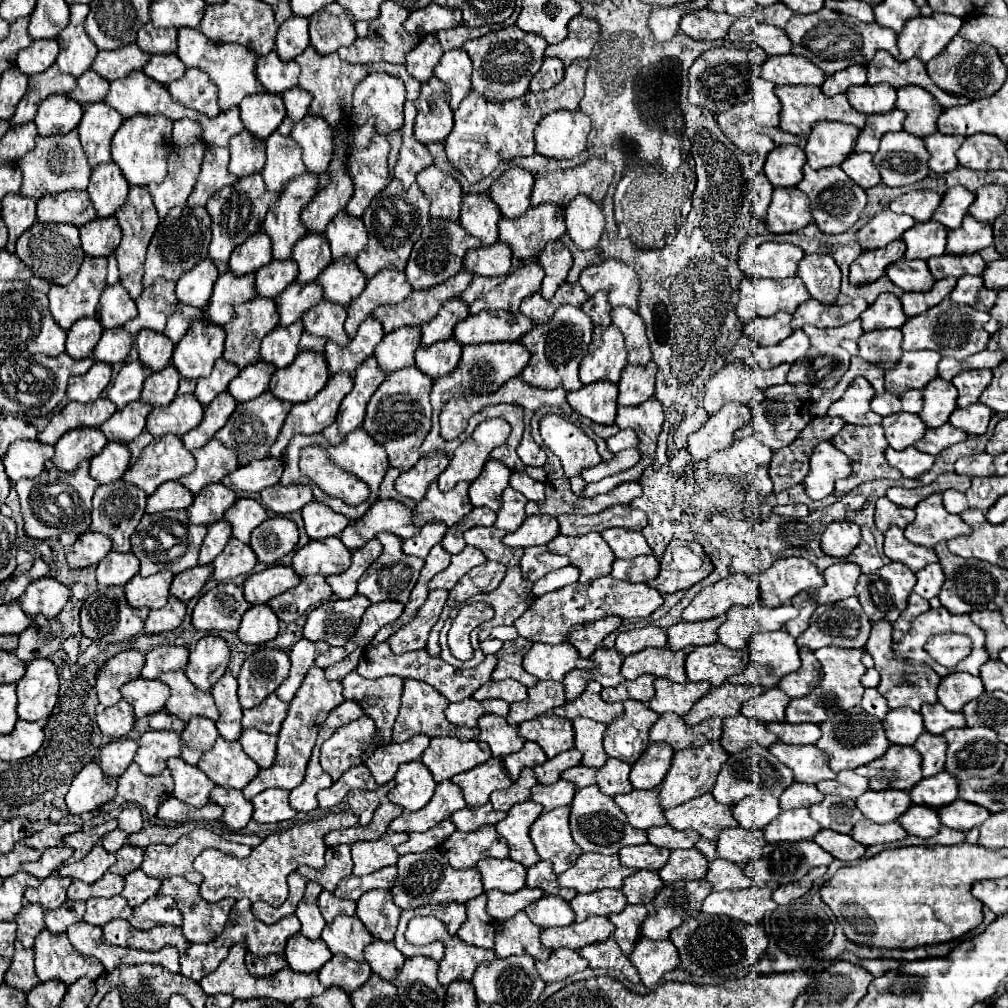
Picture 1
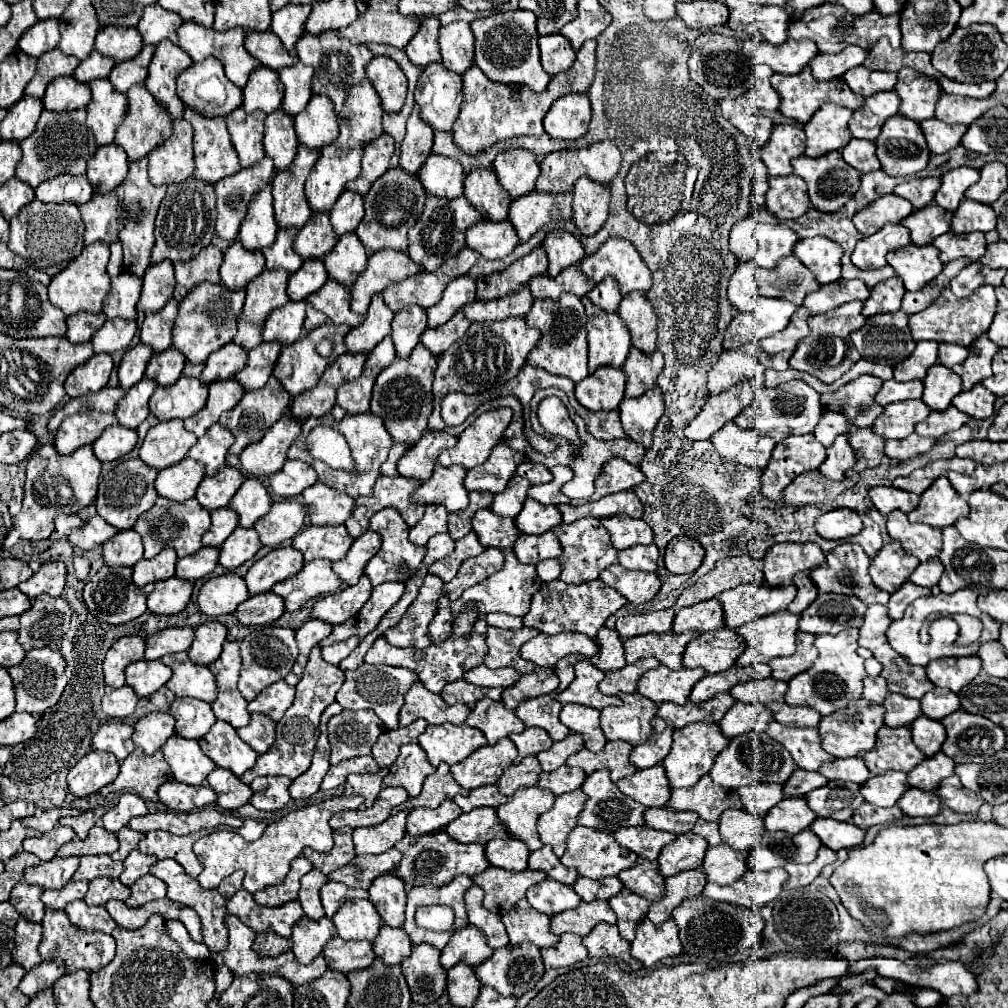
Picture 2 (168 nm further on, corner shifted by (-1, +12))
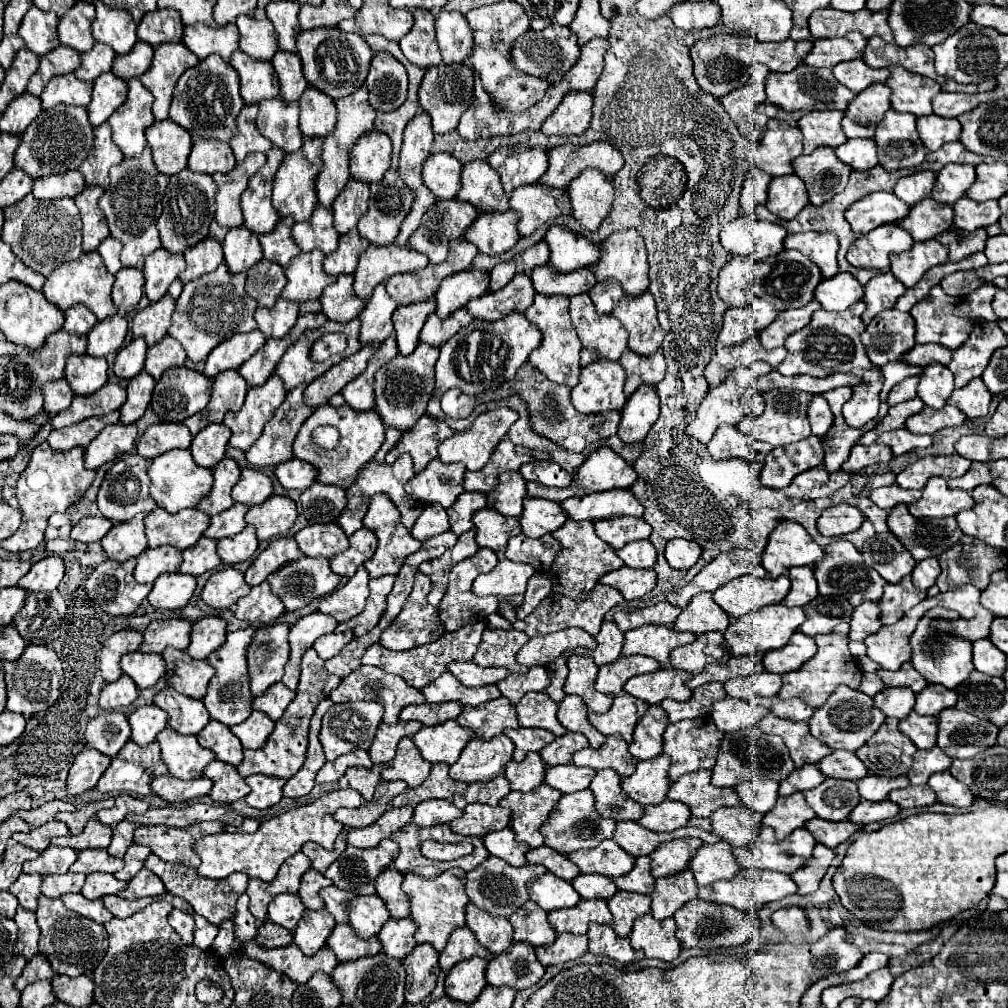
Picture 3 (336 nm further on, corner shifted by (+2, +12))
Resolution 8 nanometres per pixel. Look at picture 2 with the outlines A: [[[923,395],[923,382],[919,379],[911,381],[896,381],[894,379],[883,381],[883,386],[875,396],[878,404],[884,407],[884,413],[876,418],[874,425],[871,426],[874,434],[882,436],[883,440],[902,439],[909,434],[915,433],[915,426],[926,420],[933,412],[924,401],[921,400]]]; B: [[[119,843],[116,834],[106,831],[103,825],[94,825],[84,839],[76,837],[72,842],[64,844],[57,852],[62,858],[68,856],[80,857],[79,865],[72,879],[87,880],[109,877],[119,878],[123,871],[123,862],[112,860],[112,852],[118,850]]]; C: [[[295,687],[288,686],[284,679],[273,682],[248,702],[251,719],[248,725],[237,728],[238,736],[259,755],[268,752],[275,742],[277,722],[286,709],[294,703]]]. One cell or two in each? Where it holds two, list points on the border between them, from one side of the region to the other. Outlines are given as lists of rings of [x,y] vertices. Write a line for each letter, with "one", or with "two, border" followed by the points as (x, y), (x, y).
A: two, border (920, 399), (912, 398), (893, 401), (884, 407)
B: two, border (110, 855), (107, 853), (86, 854), (80, 857)
C: two, border (251, 713), (264, 713), (276, 722)

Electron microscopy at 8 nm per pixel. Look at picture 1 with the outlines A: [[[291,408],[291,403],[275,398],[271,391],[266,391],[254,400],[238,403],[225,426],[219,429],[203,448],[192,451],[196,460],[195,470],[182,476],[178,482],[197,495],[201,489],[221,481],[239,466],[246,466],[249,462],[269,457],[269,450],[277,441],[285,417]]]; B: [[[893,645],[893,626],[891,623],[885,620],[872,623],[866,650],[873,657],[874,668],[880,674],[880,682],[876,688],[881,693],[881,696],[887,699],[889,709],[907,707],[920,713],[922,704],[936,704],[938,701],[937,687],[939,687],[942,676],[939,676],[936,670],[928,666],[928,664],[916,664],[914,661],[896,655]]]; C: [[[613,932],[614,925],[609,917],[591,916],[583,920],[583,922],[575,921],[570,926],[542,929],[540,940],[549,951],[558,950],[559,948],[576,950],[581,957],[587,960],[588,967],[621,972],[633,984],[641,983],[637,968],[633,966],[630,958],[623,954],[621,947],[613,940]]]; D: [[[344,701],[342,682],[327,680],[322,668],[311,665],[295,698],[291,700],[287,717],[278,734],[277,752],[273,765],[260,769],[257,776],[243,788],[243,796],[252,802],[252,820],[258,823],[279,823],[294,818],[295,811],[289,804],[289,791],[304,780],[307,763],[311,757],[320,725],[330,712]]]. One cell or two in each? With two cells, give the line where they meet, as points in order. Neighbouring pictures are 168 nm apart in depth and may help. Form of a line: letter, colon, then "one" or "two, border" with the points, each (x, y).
A: two, border (214, 437), (217, 437), (234, 453), (239, 465)
B: one
C: two, border (611, 938), (590, 943), (577, 950)
D: two, border (288, 791), (277, 787), (263, 789), (250, 801)

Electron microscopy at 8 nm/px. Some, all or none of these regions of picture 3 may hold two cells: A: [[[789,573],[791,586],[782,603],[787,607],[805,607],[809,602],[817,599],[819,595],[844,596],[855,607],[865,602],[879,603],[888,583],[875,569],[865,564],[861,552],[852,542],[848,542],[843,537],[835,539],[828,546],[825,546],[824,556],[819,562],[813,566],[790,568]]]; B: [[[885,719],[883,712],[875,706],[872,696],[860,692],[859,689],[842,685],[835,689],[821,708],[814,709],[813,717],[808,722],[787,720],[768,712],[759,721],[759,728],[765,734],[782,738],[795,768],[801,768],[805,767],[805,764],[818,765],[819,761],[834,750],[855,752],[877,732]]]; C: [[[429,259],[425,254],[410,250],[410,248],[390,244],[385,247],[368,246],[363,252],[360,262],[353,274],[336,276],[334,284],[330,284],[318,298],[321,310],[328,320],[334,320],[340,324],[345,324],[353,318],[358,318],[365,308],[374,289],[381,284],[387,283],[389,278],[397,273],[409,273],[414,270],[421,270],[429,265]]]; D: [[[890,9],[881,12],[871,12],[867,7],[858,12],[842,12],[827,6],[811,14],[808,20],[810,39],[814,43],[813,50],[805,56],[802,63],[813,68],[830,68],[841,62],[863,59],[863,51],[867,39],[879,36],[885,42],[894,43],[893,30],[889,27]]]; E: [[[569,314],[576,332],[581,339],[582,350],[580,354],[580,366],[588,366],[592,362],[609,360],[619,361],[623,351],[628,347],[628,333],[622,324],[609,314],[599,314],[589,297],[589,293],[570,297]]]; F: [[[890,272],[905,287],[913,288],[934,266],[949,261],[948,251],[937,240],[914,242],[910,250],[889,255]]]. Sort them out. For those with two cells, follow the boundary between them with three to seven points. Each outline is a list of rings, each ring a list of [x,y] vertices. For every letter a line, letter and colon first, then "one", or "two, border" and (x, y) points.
A: two, border (812, 566), (817, 591), (820, 594)
B: two, border (808, 722), (809, 733), (833, 750)
C: two, border (352, 275), (354, 294), (365, 303)
D: two, border (866, 39), (858, 31), (850, 31), (841, 37), (823, 38), (814, 43)
E: one
F: one

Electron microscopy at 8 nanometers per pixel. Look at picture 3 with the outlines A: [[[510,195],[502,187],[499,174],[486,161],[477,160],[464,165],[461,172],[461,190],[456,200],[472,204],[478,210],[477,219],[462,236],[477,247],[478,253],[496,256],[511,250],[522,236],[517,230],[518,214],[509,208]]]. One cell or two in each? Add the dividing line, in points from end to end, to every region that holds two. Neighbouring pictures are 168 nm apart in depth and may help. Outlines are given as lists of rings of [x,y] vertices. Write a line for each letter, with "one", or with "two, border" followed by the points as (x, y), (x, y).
A: two, border (510, 209), (504, 211), (480, 211), (478, 213)

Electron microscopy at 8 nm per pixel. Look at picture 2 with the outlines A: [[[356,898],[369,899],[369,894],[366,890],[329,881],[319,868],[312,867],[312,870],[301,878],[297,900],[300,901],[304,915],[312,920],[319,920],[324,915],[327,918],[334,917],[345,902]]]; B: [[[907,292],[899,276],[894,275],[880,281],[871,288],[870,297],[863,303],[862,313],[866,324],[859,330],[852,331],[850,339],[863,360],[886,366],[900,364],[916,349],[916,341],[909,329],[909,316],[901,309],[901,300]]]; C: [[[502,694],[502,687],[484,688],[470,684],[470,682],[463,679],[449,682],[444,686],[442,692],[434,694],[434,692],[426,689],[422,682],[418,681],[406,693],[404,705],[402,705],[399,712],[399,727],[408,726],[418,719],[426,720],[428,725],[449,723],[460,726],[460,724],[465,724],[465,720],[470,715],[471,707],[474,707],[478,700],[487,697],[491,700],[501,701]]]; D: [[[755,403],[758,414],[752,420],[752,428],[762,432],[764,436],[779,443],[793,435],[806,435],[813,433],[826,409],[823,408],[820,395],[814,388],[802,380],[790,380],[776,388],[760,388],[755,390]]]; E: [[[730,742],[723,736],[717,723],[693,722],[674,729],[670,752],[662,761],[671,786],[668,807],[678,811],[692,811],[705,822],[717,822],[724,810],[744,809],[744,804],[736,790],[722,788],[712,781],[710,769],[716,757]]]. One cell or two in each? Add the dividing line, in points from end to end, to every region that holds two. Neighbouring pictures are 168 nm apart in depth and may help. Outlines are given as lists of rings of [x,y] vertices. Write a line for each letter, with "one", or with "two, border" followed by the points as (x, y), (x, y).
A: two, border (328, 880), (320, 888), (320, 901), (325, 914)
B: two, border (901, 309), (876, 313), (866, 319)
C: two, border (440, 693), (439, 695), (448, 704), (460, 702), (470, 707)
D: one
E: two, border (708, 774), (705, 773), (689, 787), (671, 789)

